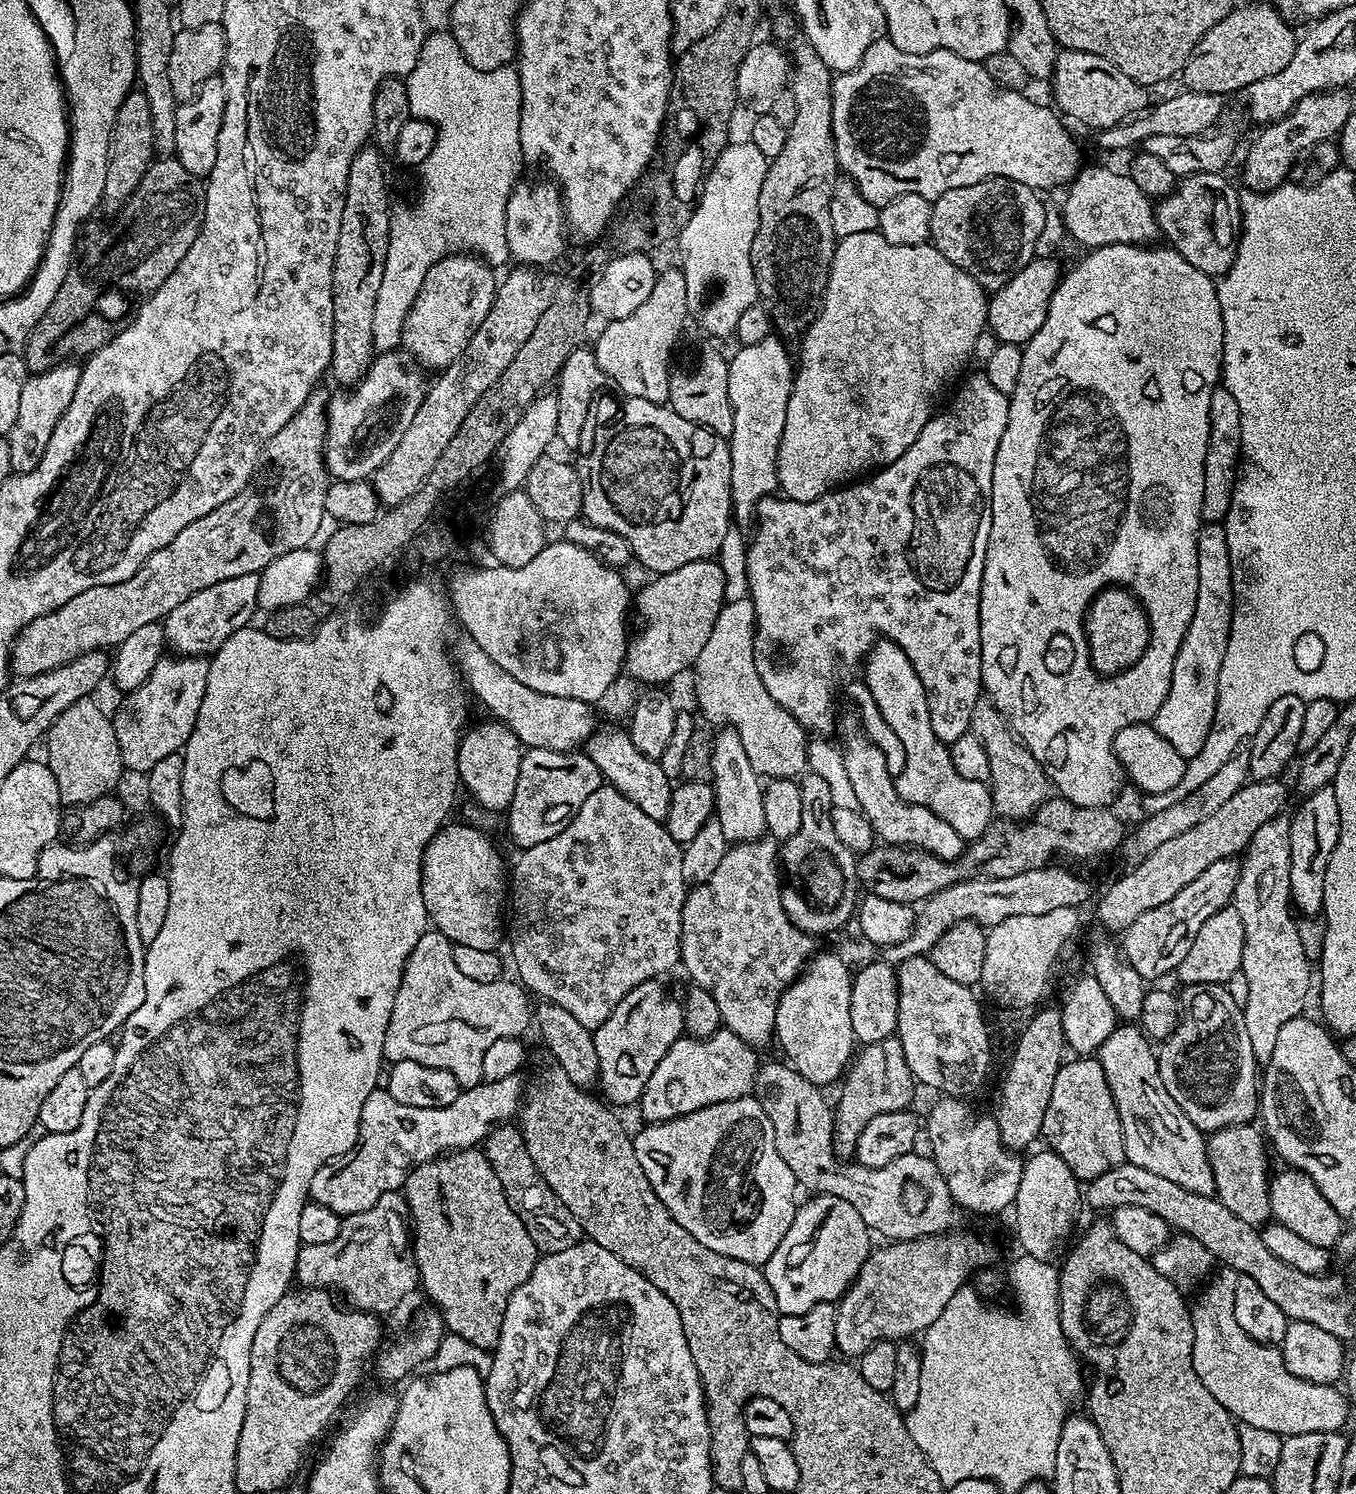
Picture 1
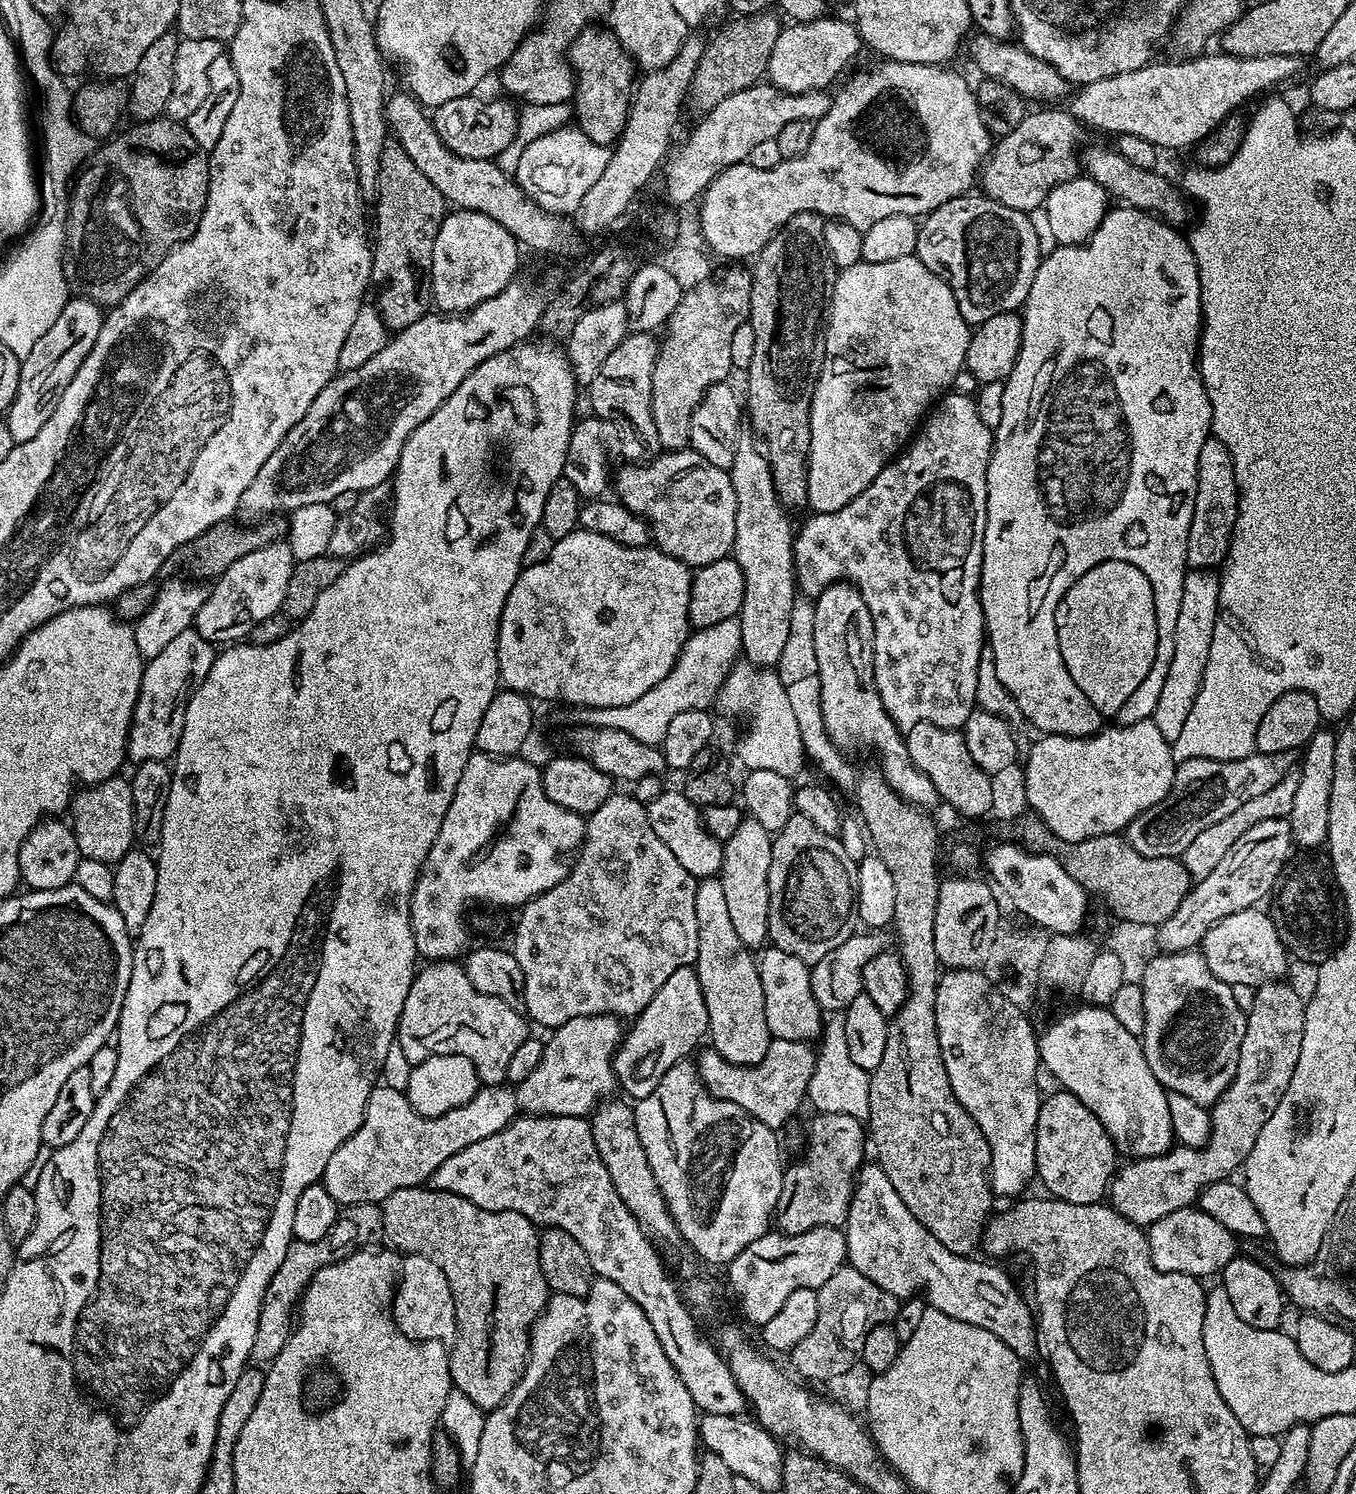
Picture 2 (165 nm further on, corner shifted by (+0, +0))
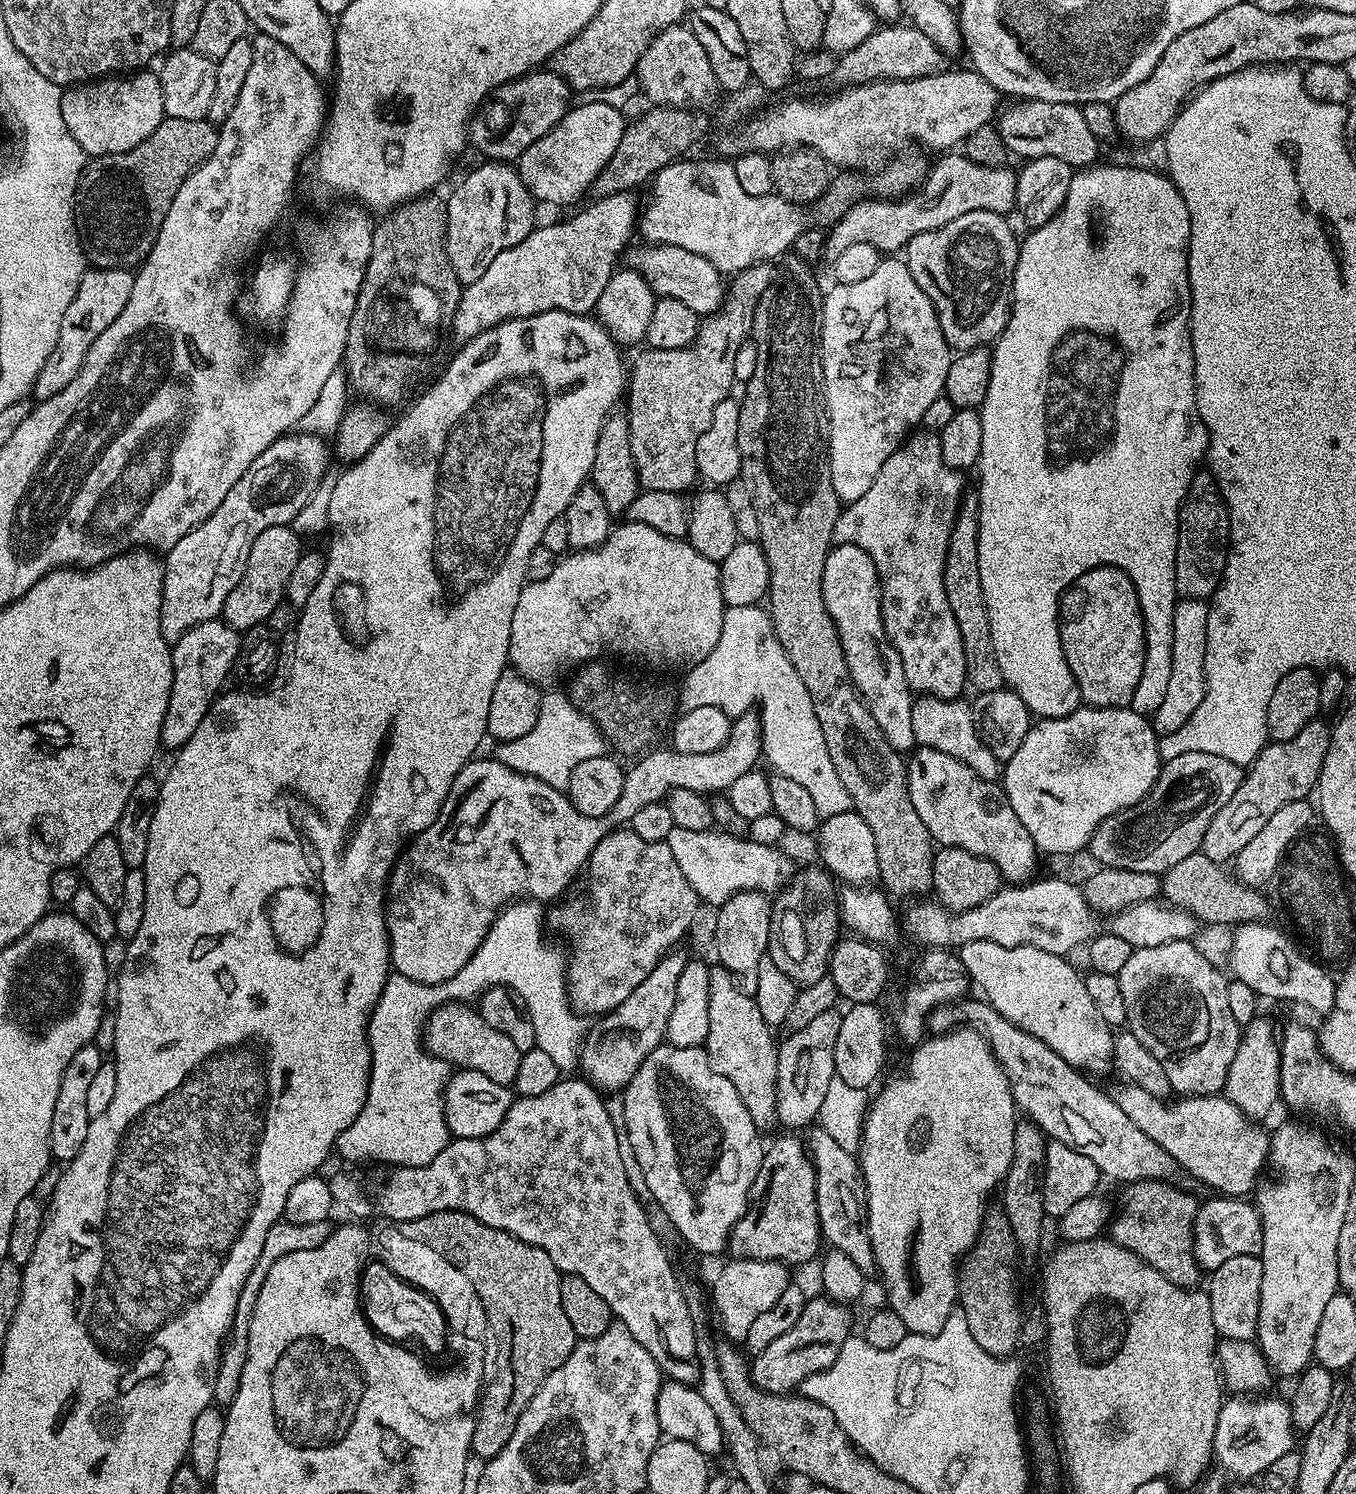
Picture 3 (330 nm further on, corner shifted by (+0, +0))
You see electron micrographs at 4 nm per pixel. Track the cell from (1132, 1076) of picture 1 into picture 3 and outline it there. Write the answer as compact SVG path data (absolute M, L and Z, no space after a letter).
M985 940L966 942L959 948L958 955L969 981L984 991L983 999L992 1004L1002 1018L1008 1019L1026 1034L1041 1039L1055 1054L1085 1073L1104 1072L1113 1067L1113 1025L1098 1014L1090 993L1086 991L1084 976L1071 964L1071 959L1046 954L1046 950L1038 950L1034 946L998 946L998 942Z

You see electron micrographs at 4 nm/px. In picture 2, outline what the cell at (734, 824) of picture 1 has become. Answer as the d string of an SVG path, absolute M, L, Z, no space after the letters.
M745 818L738 826L738 830L734 830L734 834L730 834L730 838L723 841L724 853L718 878L726 894L726 907L734 931L752 950L759 949L768 940L768 911L770 910L768 875L772 837L773 833L768 832L766 826L760 825L751 818Z

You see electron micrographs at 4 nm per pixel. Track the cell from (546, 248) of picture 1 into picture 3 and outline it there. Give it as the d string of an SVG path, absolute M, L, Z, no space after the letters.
M604 100L569 107L567 114L519 158L518 171L529 194L548 204L574 203L591 189L606 162L610 162L618 142L622 142L625 127L623 114Z

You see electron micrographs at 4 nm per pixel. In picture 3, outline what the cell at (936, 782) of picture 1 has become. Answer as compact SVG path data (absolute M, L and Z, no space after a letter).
M937 696L915 697L912 709L914 710L914 738L917 745L922 748L942 750L942 754L950 754L950 758L958 758L974 774L978 774L984 780L999 781L1002 776L1002 762L986 750L986 742L978 738L978 730L974 726L971 707L963 704L963 699L947 700Z

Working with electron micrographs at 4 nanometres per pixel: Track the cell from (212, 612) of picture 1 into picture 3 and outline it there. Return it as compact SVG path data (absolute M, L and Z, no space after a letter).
M286 524L270 526L262 530L258 538L254 538L254 546L250 546L250 558L246 558L246 570L238 586L230 590L230 598L226 598L224 603L222 619L225 624L243 634L249 628L267 622L274 608L285 603L284 591L302 553L300 543L302 543L301 537Z

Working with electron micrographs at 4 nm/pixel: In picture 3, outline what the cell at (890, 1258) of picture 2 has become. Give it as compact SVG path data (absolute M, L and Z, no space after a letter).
M812 1126L807 1129L806 1147L816 1175L816 1205L820 1219L820 1234L825 1241L832 1243L835 1251L846 1254L858 1270L866 1274L876 1272L876 1259L868 1241L865 1225L856 1221L856 1207L861 1207L862 1177L855 1155L852 1156L824 1128Z

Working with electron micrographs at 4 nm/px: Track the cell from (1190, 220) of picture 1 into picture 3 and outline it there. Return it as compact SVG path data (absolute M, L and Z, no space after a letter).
M1022 100L1013 104L1016 105L1008 110L1003 109L996 120L997 132L1009 153L1018 154L1024 160L1044 156L1059 158L1074 170L1091 167L1099 161L1100 141L1088 129L1079 105L1041 100Z

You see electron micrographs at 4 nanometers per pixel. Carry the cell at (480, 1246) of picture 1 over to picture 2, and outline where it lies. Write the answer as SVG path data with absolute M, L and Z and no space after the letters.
M417 1186L394 1190L394 1194L390 1194L380 1204L380 1213L384 1223L384 1236L386 1240L392 1243L389 1245L393 1249L403 1253L416 1253L420 1256L425 1256L434 1261L445 1272L446 1280L449 1282L450 1290L453 1292L453 1298L456 1300L456 1341L450 1345L448 1354L448 1365L450 1366L452 1383L455 1389L463 1392L467 1398L470 1398L471 1402L474 1402L474 1406L480 1407L485 1414L491 1412L493 1408L498 1407L512 1393L514 1386L522 1378L522 1374L526 1370L526 1362L528 1361L532 1327L548 1304L550 1289L546 1278L542 1274L542 1266L540 1265L540 1238L537 1225L517 1212L491 1212L490 1210L484 1210L474 1206L474 1202L470 1202L458 1194L440 1192L431 1186Z

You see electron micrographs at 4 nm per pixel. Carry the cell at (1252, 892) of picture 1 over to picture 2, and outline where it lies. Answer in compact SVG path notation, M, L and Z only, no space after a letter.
M1269 982L1256 988L1254 1006L1246 1013L1242 1050L1238 1050L1238 1070L1230 1086L1211 1105L1212 1134L1202 1148L1173 1147L1162 1156L1133 1159L1112 1177L1110 1204L1122 1218L1147 1226L1174 1214L1174 1210L1193 1207L1212 1183L1227 1181L1232 1171L1243 1169L1244 1160L1254 1150L1262 1126L1278 1110L1298 1054L1302 1050L1305 997L1285 982Z

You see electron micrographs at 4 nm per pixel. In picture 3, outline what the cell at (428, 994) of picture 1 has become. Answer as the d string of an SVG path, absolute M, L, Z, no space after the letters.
M449 1002L435 1008L424 1024L423 1037L425 1048L433 1056L448 1061L449 1065L478 1070L478 1074L486 1074L486 1078L499 1084L515 1085L521 1052L506 1034L500 1034L494 1026L487 1024L475 1007L464 1002Z

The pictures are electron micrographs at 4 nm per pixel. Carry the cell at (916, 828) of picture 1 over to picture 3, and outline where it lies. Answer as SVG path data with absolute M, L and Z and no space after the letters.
M836 544L832 547L822 570L822 598L836 623L854 686L866 702L870 714L874 714L874 722L882 726L886 742L890 742L896 752L911 753L917 747L912 709L914 693L906 682L902 658L884 629L880 575L870 554L853 544Z

